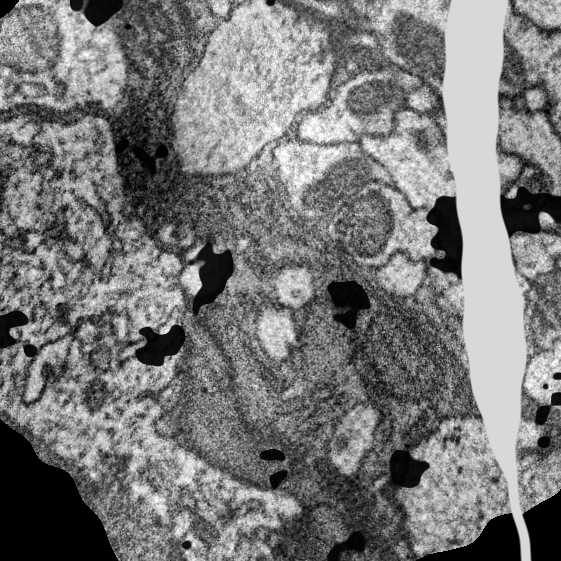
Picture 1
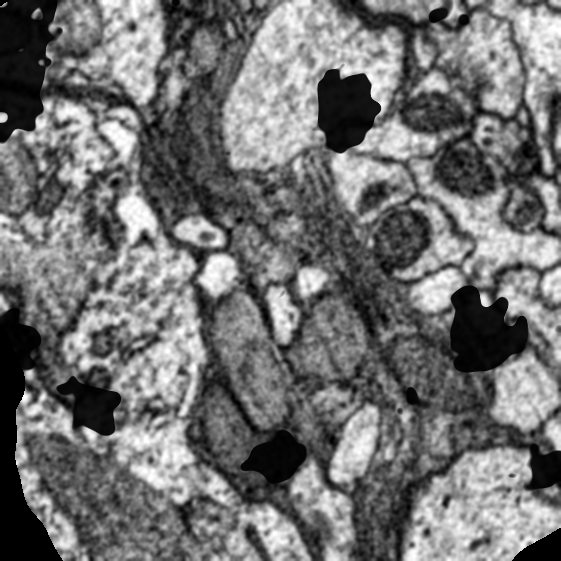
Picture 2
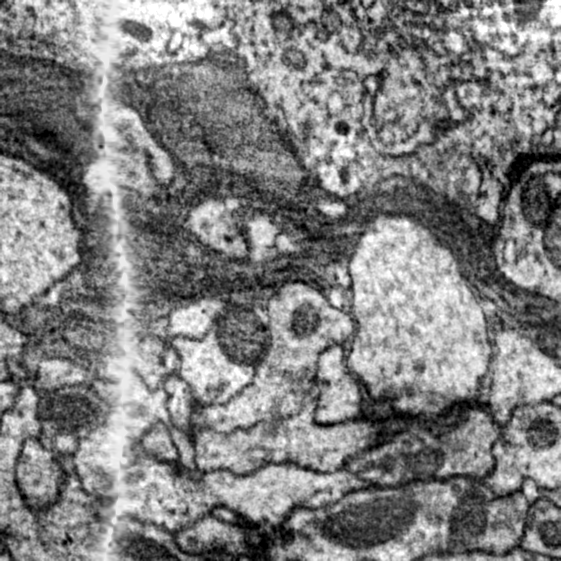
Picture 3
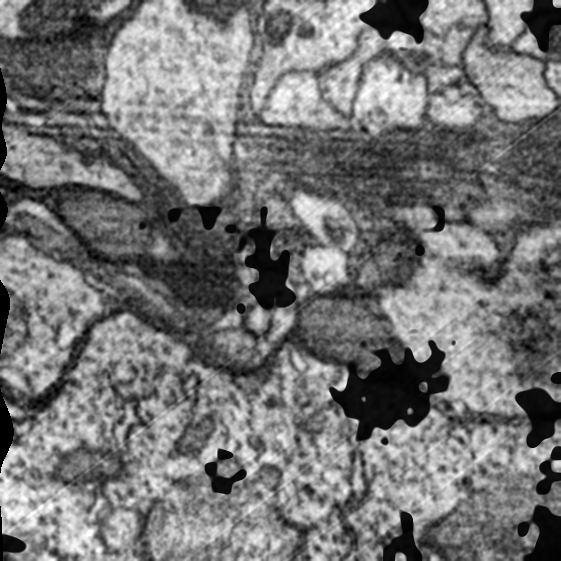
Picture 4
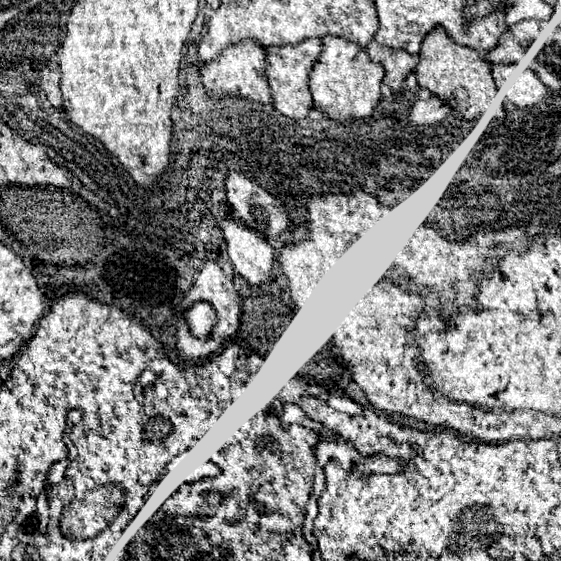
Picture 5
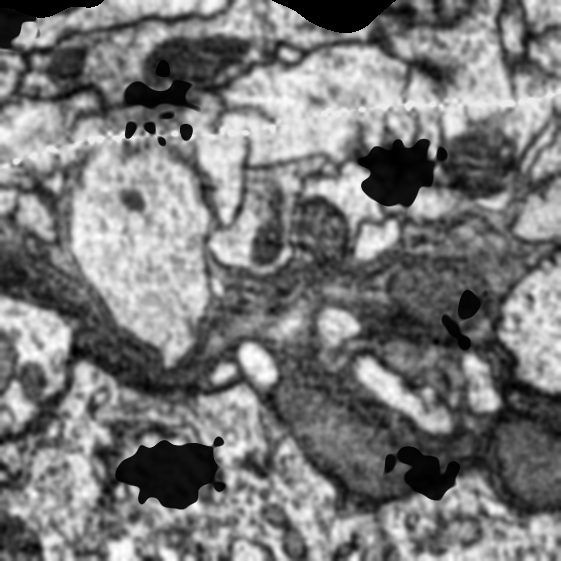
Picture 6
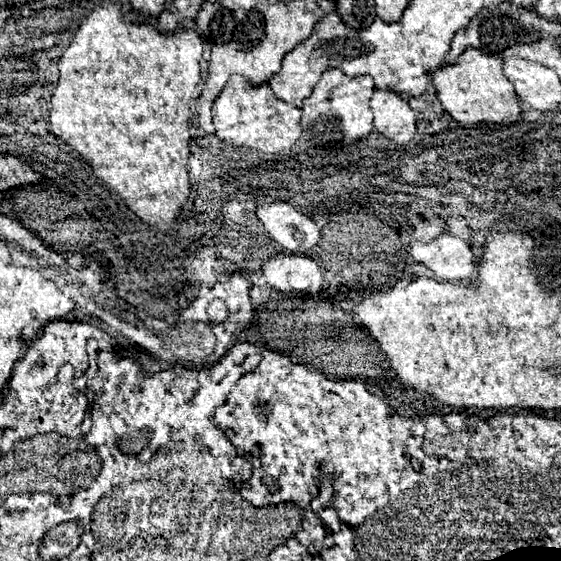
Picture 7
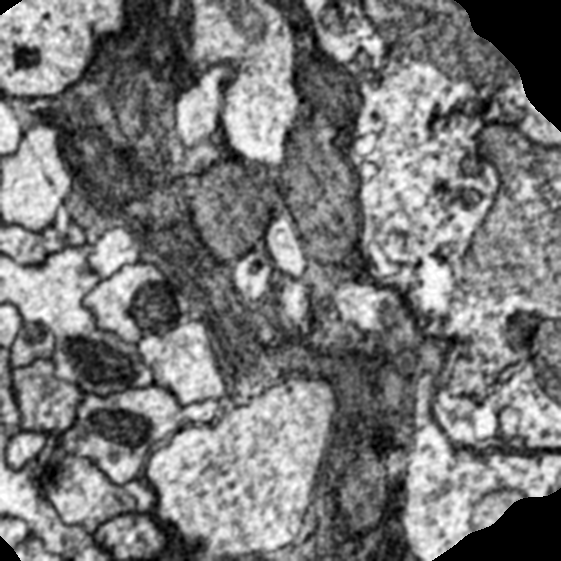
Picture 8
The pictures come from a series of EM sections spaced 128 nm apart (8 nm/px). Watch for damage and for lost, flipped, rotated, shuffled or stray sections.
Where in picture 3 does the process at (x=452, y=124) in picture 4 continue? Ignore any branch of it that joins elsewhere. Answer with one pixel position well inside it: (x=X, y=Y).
(x=193, y=321)

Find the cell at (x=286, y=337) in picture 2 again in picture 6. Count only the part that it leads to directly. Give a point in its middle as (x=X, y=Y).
(x=423, y=405)

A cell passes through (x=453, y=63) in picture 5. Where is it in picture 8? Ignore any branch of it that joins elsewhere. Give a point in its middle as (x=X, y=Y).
(x=34, y=183)

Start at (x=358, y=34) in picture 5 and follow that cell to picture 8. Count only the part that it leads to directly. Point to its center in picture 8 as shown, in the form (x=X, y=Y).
(x=114, y=431)

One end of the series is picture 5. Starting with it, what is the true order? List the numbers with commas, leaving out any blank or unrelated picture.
5, 4, 7, 8, 2, 1, 6, 3

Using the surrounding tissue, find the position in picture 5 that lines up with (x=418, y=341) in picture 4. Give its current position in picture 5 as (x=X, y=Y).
(x=389, y=368)

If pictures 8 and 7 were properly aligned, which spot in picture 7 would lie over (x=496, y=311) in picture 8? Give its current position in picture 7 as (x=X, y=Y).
(x=141, y=431)

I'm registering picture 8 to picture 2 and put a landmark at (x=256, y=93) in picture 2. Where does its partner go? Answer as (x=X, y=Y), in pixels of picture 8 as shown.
(x=315, y=445)

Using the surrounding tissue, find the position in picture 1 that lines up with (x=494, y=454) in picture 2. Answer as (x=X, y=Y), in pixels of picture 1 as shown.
(x=529, y=423)

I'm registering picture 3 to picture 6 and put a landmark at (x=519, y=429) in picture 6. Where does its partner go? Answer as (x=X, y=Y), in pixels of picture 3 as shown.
(x=54, y=149)

